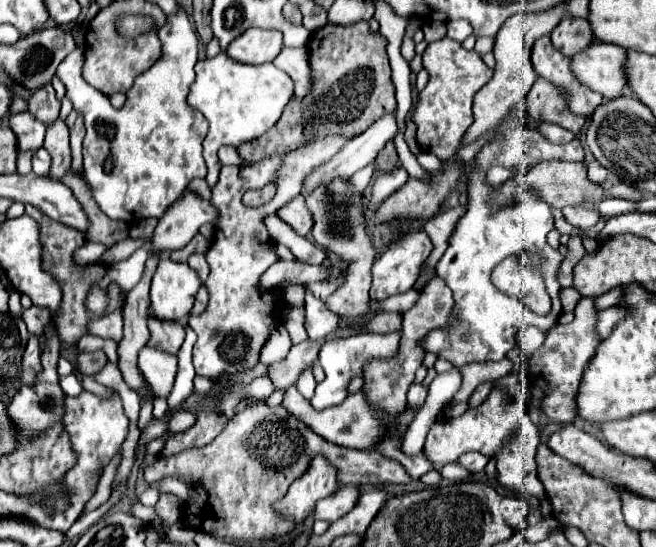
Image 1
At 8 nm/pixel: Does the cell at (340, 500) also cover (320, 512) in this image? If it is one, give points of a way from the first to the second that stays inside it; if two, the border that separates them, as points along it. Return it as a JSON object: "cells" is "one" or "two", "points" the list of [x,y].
{"cells":"one","points":[[330,508]]}

